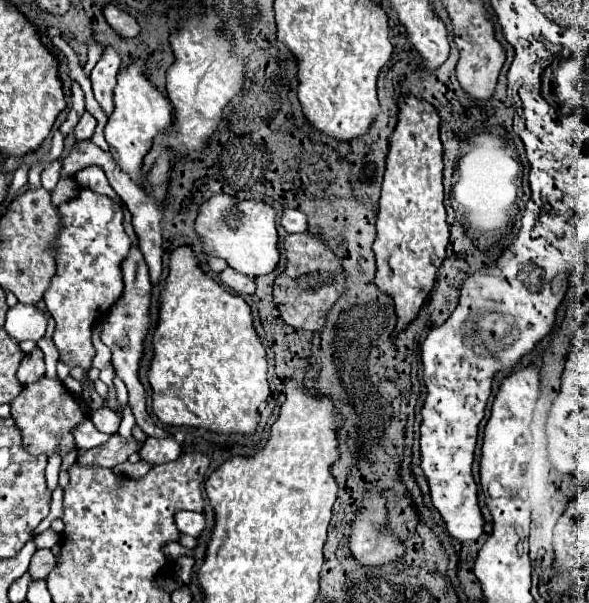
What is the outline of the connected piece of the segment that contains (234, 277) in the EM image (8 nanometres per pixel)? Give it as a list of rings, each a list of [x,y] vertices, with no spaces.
[[[230,267],[220,273],[220,279],[222,279],[224,285],[228,285],[230,289],[234,289],[240,295],[252,295],[256,291],[254,279],[250,279],[248,275],[242,275],[242,273],[238,273],[238,271],[230,269]]]

